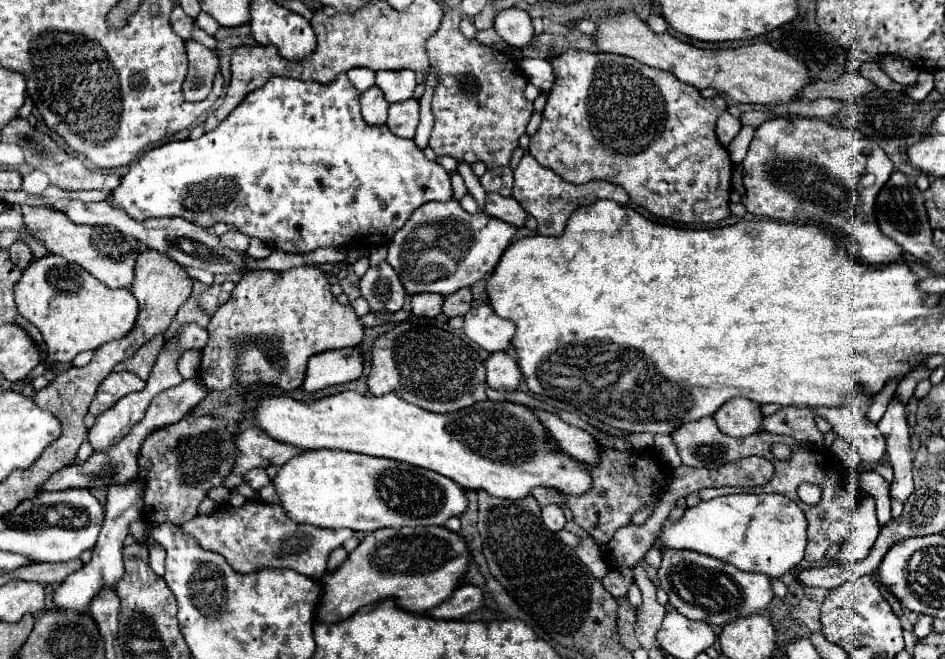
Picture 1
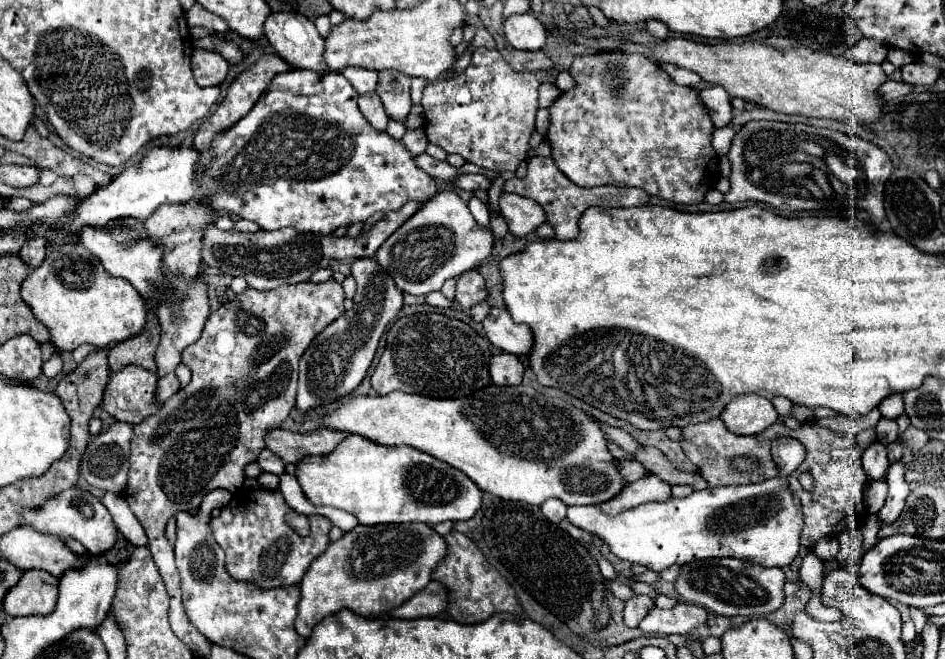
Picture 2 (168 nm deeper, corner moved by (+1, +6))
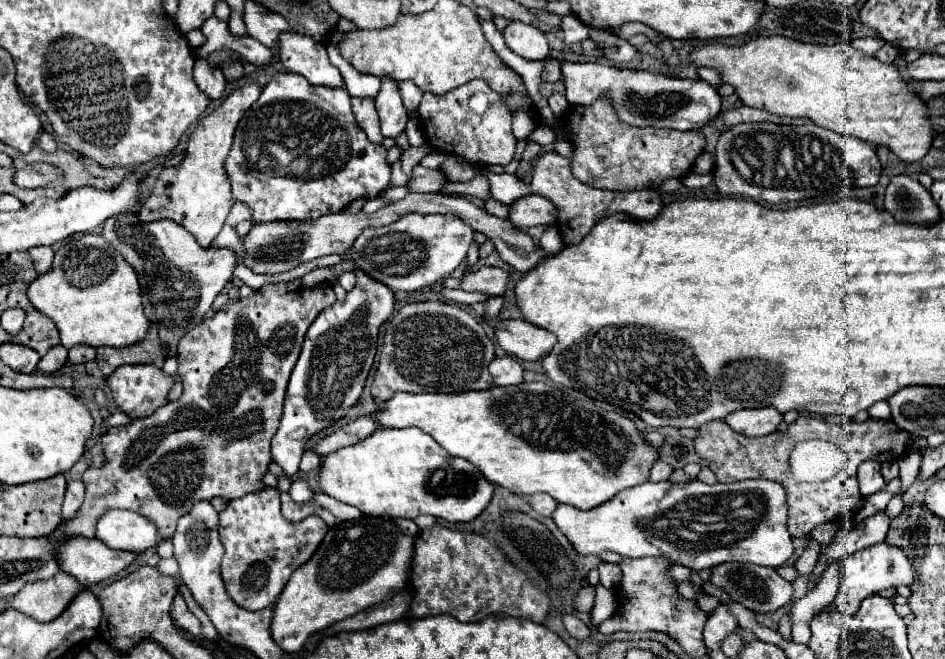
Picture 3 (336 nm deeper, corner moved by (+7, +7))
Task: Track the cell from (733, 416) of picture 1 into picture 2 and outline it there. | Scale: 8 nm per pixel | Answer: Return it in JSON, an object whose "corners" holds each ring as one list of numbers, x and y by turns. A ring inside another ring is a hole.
{"corners":[[753,393,735,397,721,413,721,419,735,435,759,435,771,427,779,415,769,399]]}

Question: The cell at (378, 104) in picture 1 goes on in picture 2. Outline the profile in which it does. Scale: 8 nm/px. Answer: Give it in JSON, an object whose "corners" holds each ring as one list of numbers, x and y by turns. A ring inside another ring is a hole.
{"corners":[[367,93,359,97,359,109,363,113,363,117,377,129,377,131,385,131,387,129,387,115,383,111,383,103,379,99,377,93]]}

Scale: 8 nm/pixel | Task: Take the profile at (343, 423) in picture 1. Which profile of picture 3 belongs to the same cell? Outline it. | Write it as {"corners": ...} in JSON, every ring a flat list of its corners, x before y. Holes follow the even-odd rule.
{"corners":[[523,382,519,386,491,386,487,390,481,390,481,392,461,392,461,394,407,394,407,392,395,392,393,398,389,398,387,402,383,402,383,408,373,412,373,420,377,422,379,428,419,428,423,430,425,434,433,436,433,440,445,448,451,456,459,456,459,458,465,458,467,462,471,462,473,466,479,468,479,472,491,482,491,484,497,484,517,496,533,496,537,492,545,492,549,494,551,498,555,498,555,502,559,504,569,504,569,506,577,506,581,510,591,510,603,502,607,502,609,498,613,498,617,492,625,490,625,488,633,488,633,486,639,486,647,480,647,474,649,474,649,466,657,460,657,450,653,446,649,446,643,436,637,432,637,428,633,426,633,422,619,414,617,410,603,410,601,406,595,406,593,402,589,400,581,400,577,398,577,390,571,390,571,388,559,388,559,386,553,386,553,384,545,384,545,382]]}

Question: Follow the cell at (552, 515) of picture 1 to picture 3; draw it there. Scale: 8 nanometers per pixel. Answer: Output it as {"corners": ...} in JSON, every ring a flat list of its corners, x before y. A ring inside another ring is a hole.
{"corners":[[533,494,533,496,527,498,527,502,529,502,529,504,533,506,533,510,539,512,541,516,551,516,551,514,555,512,555,508,557,508,557,502,555,502,551,496,547,496,547,494]]}

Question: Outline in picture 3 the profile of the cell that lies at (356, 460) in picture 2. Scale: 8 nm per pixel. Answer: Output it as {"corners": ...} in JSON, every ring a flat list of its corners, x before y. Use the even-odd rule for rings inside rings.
{"corners":[[377,428,371,436,367,436,365,440,353,444,353,446,345,446,345,448,339,448,331,454,327,454,323,460,321,460,321,468,319,468,319,474,317,474,317,490,339,500,339,502,345,502,345,504,351,504,355,508,359,508,365,516,383,516,383,518,409,518,409,520,415,520,417,516,435,516,435,518,441,518,441,520,447,520,447,522,471,522,473,518,477,518,485,506,489,504,491,496,493,496,493,484,487,482,485,478,481,478,481,472,479,472,479,480,477,480,477,468,471,464,471,462,465,462,463,458,453,458,449,456,429,434,421,432,421,430,415,430,415,428,401,428,401,430,381,430]]}

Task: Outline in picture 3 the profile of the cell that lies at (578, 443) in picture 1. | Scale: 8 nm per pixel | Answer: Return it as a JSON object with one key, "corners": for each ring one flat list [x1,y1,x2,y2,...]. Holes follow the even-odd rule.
{"corners":[[657,460,657,462,653,462,653,466,651,466,651,470,649,470,649,480,651,480,651,482,667,480,667,478,671,476,671,472,673,472,673,468,671,468,669,464]]}

